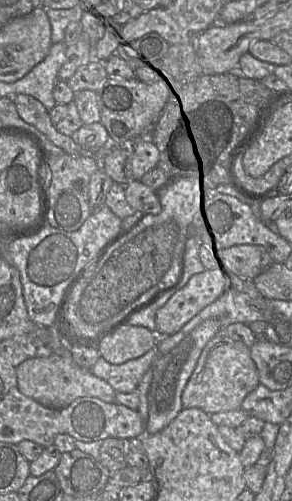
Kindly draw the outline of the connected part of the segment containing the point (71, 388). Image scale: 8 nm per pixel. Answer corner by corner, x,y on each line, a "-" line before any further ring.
52,354
49,357
34,357
23,361
16,369
17,388
25,396
51,409
62,409
82,397
96,397
114,403
116,391
90,370
77,365
71,356

